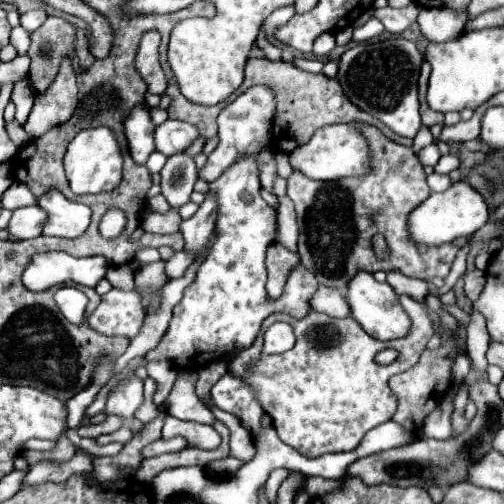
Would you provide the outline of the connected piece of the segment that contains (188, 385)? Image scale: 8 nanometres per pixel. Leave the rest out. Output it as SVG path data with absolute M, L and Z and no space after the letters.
M180 370L176 384L170 392L170 396L166 398L168 404L168 412L172 416L176 416L178 420L192 420L192 422L200 422L200 424L214 424L216 418L210 412L210 408L206 408L202 404L202 400L196 396L194 392L194 384L196 384L196 372L192 370Z

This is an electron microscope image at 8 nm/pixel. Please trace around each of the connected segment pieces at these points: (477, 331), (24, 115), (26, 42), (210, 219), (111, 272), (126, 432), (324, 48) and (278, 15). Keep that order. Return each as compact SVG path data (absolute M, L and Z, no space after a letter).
M472 308L470 322L466 326L466 350L468 350L468 354L474 360L474 366L478 370L484 370L488 366L486 356L484 356L488 350L488 342L490 342L490 336L486 330L484 316Z
M26 74L20 82L16 82L16 86L12 90L12 98L10 98L16 104L16 120L20 124L24 124L28 120L28 112L34 106L34 96L36 96L36 90L32 90L32 80Z
M14 28L14 30L12 30L12 36L10 36L10 44L16 46L18 54L22 56L24 50L30 48L30 32L24 30L24 28Z
M206 194L206 200L200 204L198 212L180 224L180 230L186 240L184 248L196 256L206 246L214 230L214 222L216 222L216 198L212 198L212 194Z
M110 266L106 272L106 278L114 288L138 292L138 288L134 284L134 272L130 270L130 266Z
M122 426L120 430L112 432L112 434L106 434L106 436L100 436L98 438L98 444L110 444L110 442L130 442L132 440L132 430L128 426Z
M324 32L316 38L312 54L314 54L316 58L324 58L324 56L328 56L328 52L330 52L334 46L336 46L335 34L333 32Z
M284 6L284 8L280 8L280 10L276 10L266 18L266 22L264 22L264 28L266 28L266 34L268 36L272 36L272 32L274 32L274 28L276 26L282 26L282 24L286 24L296 13L294 6Z

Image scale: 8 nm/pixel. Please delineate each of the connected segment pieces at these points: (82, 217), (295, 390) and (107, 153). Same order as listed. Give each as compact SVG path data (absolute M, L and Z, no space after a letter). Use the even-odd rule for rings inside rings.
M56 190L38 198L38 206L48 212L48 222L46 222L44 232L42 232L44 236L78 238L90 224L92 210L84 204L66 200Z
M400 296L400 304L402 304L402 308L406 308L406 314L412 320L410 334L406 334L400 340L388 340L388 342L382 342L382 340L372 338L370 334L366 334L356 324L356 320L350 318L350 316L348 318L330 318L328 314L320 314L320 312L310 310L302 320L296 320L296 318L288 318L288 314L272 314L264 320L264 326L260 328L260 334L258 334L256 342L248 350L242 350L240 354L236 354L236 358L232 358L232 362L228 364L228 372L236 374L236 378L246 378L244 382L248 382L248 386L252 386L252 390L256 392L256 398L262 404L262 410L266 414L270 414L270 418L274 420L274 428L278 432L278 438L284 444L296 448L302 456L316 458L316 456L322 456L322 454L328 454L328 452L352 450L360 444L362 436L368 430L372 430L374 426L378 426L382 422L388 422L394 416L396 396L392 394L392 390L388 386L388 380L394 374L410 370L418 362L422 350L426 348L426 342L434 334L432 322L430 322L430 316L428 316L428 310L426 310L424 304L416 302L410 296ZM278 320L286 322L294 328L296 346L292 350L284 352L284 354L260 356L262 342L264 342L262 336L268 330L268 326L278 322ZM384 348L396 348L398 354L400 354L396 358L396 362L392 362L390 366L378 366L374 362L376 352L380 352ZM250 362L254 362L252 372L248 370Z
M98 127L94 130L82 130L70 144L64 156L66 176L70 180L74 194L100 194L112 192L122 182L122 156L109 128Z

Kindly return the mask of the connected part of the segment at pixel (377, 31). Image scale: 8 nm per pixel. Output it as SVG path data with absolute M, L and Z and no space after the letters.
M370 18L364 25L354 28L352 40L356 42L368 42L384 32L384 24L378 18Z

